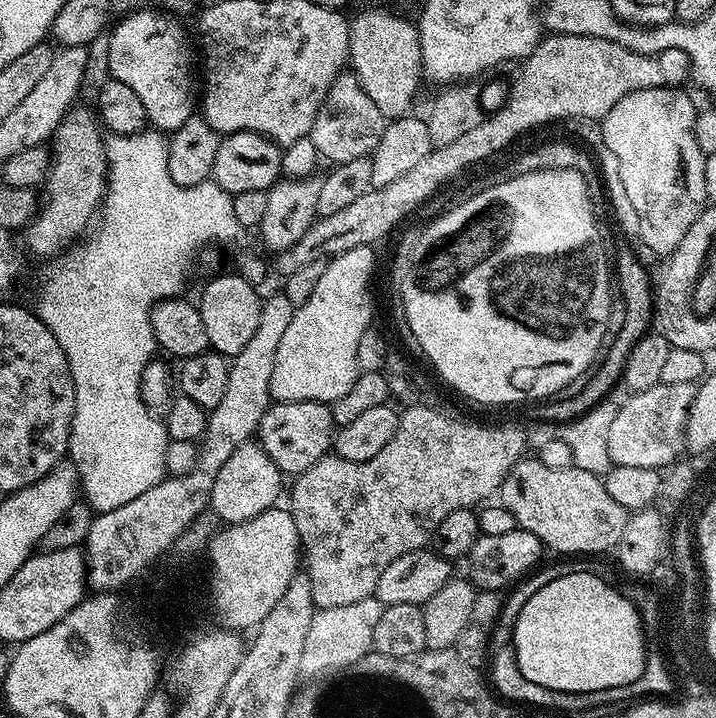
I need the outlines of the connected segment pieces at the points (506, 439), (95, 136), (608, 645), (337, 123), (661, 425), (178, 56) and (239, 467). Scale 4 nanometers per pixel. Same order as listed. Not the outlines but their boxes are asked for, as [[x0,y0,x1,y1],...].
[[290,407,525,608],[22,108,108,257],[510,574,646,690],[307,70,385,166],[610,382,697,466],[108,11,198,134],[210,442,282,525]]

